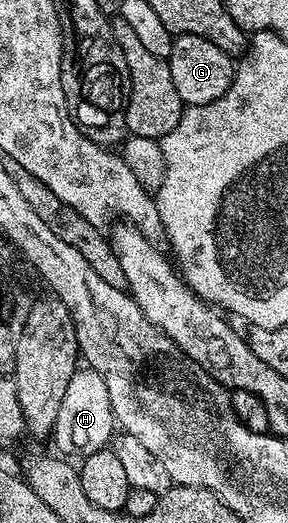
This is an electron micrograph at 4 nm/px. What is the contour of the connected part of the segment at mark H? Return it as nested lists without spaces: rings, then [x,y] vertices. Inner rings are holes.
[[[89,369],[75,371],[72,381],[68,381],[68,389],[64,392],[64,402],[60,405],[60,413],[56,413],[56,425],[52,432],[52,440],[54,439],[55,445],[59,447],[57,450],[66,457],[91,455],[103,450],[109,444],[106,442],[109,441],[113,431],[116,431],[116,424],[112,413],[112,401],[108,401],[108,385],[104,385],[104,377],[100,377],[100,373]]]

